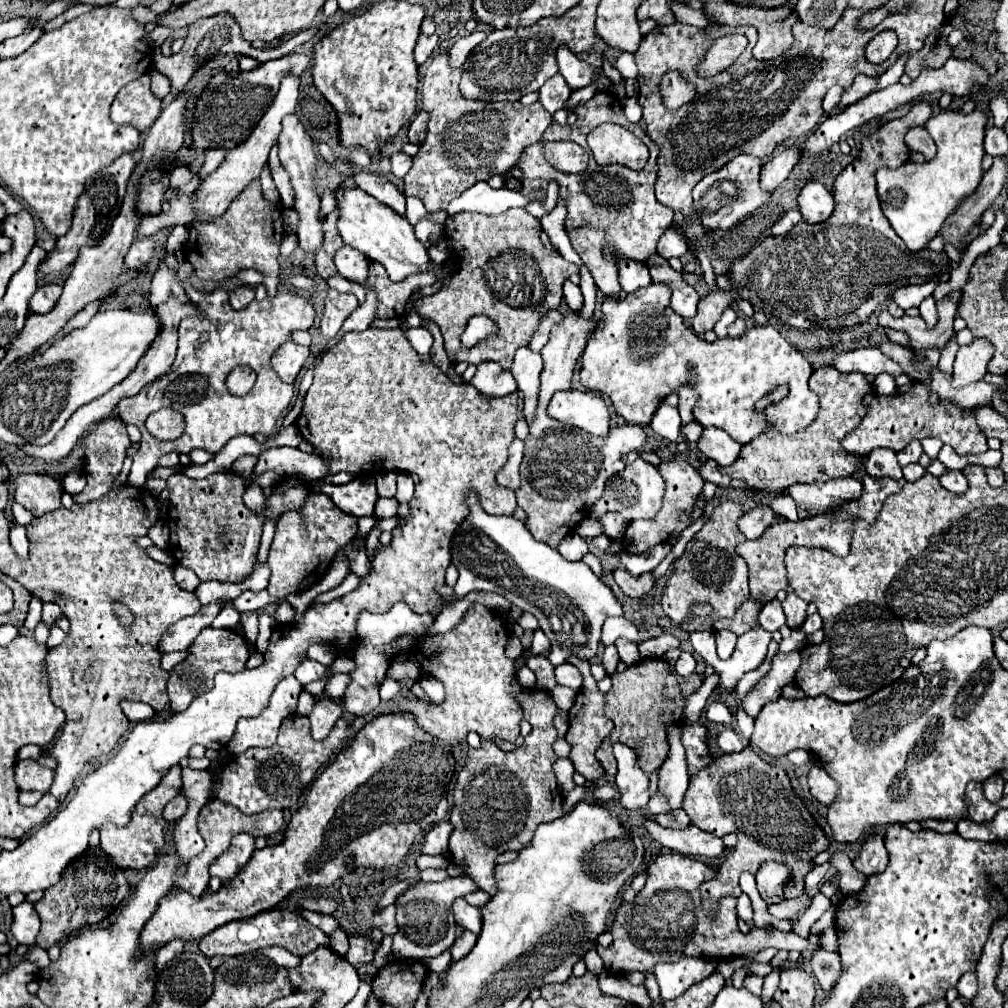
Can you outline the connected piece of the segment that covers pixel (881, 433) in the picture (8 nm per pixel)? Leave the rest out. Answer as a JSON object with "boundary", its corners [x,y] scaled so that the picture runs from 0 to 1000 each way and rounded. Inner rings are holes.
{"boundary":[[[911,379],[901,381],[897,387],[891,387],[883,393],[867,393],[855,421],[851,421],[851,425],[839,433],[835,442],[843,450],[859,452],[861,448],[865,448],[869,444],[883,444],[887,448],[893,448],[905,437],[915,437],[921,433],[933,435],[937,440],[942,440],[952,452],[974,450],[980,446],[978,435],[974,433],[974,427],[970,425],[964,407],[954,407],[940,399],[923,401],[921,385]]]}

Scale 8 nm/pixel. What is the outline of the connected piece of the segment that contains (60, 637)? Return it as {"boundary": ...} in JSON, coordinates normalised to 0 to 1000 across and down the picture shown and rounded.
{"boundary":[[[52,621],[52,623],[50,623],[50,631],[48,631],[46,641],[52,645],[52,643],[56,643],[56,641],[63,639],[63,635],[65,635],[65,629],[63,629],[58,621]]]}

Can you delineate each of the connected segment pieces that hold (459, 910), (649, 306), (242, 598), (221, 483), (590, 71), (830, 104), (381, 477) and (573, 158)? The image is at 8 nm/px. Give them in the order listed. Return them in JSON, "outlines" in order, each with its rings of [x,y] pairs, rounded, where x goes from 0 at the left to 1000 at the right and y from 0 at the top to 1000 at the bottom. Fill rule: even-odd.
{"outlines":[[[[454,891],[448,897],[448,905],[450,905],[450,911],[452,911],[454,919],[458,919],[460,923],[466,923],[470,927],[476,927],[476,921],[478,921],[476,901],[466,899],[460,891]]],[[[645,282],[621,296],[603,296],[597,302],[599,313],[577,353],[575,379],[579,385],[601,391],[621,419],[639,423],[645,421],[657,397],[673,389],[679,377],[683,377],[685,365],[688,365],[688,383],[694,391],[690,417],[698,425],[710,423],[720,427],[734,440],[758,429],[760,417],[748,409],[748,401],[774,381],[782,383],[782,393],[760,407],[772,429],[788,431],[808,417],[812,393],[802,385],[806,363],[770,325],[750,323],[734,335],[700,339],[681,325],[677,313],[671,313],[665,306],[665,292],[661,282]]],[[[265,585],[258,587],[244,586],[232,595],[232,600],[238,607],[255,606],[268,598],[276,600],[276,594],[268,591]]],[[[220,468],[220,470],[210,470],[200,476],[190,476],[185,474],[183,470],[173,470],[167,474],[169,482],[169,506],[168,518],[169,524],[169,548],[175,554],[179,562],[188,563],[198,575],[216,575],[216,577],[242,577],[250,562],[254,558],[256,550],[256,540],[258,540],[258,530],[260,530],[260,520],[264,516],[270,516],[286,506],[298,506],[304,498],[306,492],[306,480],[300,474],[294,472],[282,472],[276,476],[276,482],[272,482],[270,490],[264,494],[264,504],[262,510],[254,510],[248,504],[244,504],[240,492],[242,492],[242,474],[232,470],[232,468]]],[[[554,48],[552,52],[552,62],[554,62],[554,71],[560,75],[562,83],[567,87],[567,89],[575,89],[579,85],[583,85],[589,77],[593,79],[593,89],[601,87],[605,89],[605,79],[599,75],[599,73],[591,73],[589,65],[577,62],[571,58],[569,52],[565,52],[563,48]]],[[[825,85],[825,87],[819,91],[819,95],[817,95],[817,103],[815,103],[819,113],[823,113],[823,111],[833,103],[835,93],[837,93],[837,89],[835,89],[833,85]]],[[[375,468],[373,480],[375,480],[375,490],[379,494],[391,494],[391,490],[393,490],[393,468]]],[[[569,141],[540,142],[540,153],[550,167],[564,173],[579,171],[584,160],[581,149]]]]}

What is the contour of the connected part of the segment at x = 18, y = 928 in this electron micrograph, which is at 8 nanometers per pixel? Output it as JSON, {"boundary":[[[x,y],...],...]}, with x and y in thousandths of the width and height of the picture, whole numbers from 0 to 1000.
{"boundary":[[[22,895],[14,901],[14,913],[12,913],[12,928],[18,935],[34,938],[36,927],[40,921],[40,913],[34,899],[30,895]]]}

